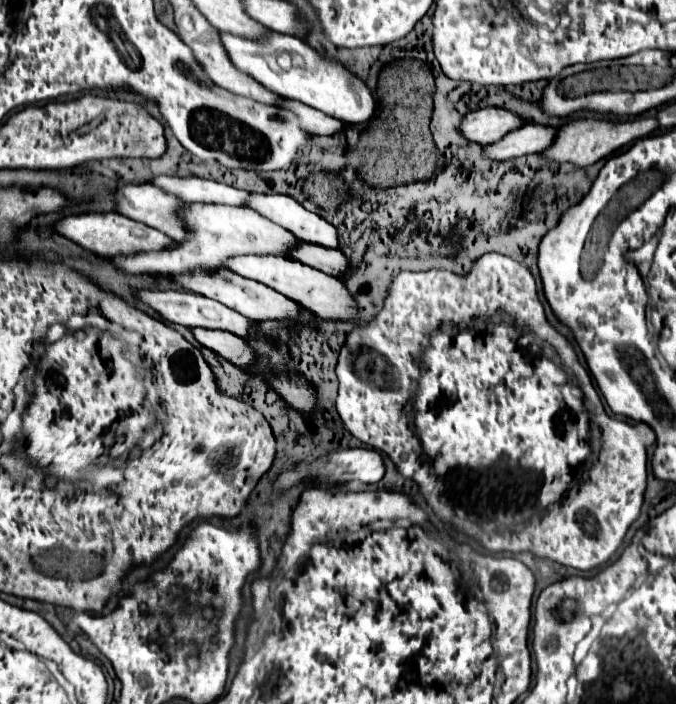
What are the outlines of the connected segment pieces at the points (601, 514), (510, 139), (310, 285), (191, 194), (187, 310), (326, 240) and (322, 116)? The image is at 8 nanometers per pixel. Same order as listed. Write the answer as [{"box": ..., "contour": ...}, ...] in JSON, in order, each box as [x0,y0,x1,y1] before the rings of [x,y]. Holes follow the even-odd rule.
[{"box":[335,252,655,572],"contour":[[[489,252],[473,264],[473,270],[467,276],[455,276],[453,272],[447,272],[447,270],[401,272],[391,284],[391,290],[389,290],[389,296],[385,300],[383,310],[369,324],[357,326],[347,336],[347,342],[341,348],[335,372],[339,378],[337,412],[339,412],[345,428],[363,444],[387,454],[393,460],[393,464],[397,466],[401,476],[413,478],[413,480],[433,480],[433,490],[427,494],[427,502],[431,504],[435,514],[443,522],[449,522],[455,528],[463,530],[465,534],[479,540],[479,544],[491,552],[503,552],[503,550],[523,552],[523,550],[529,550],[529,552],[535,552],[539,558],[549,558],[549,560],[559,562],[563,566],[571,566],[571,568],[587,572],[587,570],[597,568],[599,564],[603,564],[611,558],[611,554],[621,546],[631,522],[635,522],[639,512],[641,512],[645,480],[647,480],[647,446],[655,442],[655,432],[647,424],[631,426],[625,420],[617,420],[617,418],[607,416],[603,402],[591,384],[589,372],[581,370],[581,364],[577,362],[575,350],[557,330],[553,330],[549,326],[545,312],[543,312],[543,306],[537,298],[535,278],[531,276],[531,272],[525,266],[511,260],[509,256]],[[525,330],[535,334],[543,342],[543,346],[551,348],[551,350],[545,350],[545,348],[533,344],[531,334]],[[585,406],[591,414],[591,422],[601,428],[601,441],[595,440],[596,446],[593,448],[593,456],[591,426],[589,426],[589,414],[585,414]]]},{"box":[483,124,557,160],"contour":[[[525,124],[523,128],[509,132],[501,142],[483,146],[483,150],[493,160],[509,160],[523,154],[535,154],[547,150],[553,144],[555,136],[557,136],[557,128]]]},{"box":[229,256,359,322],"contour":[[[249,256],[249,258],[233,258],[233,262],[229,262],[229,268],[245,278],[257,280],[257,282],[281,292],[283,296],[301,304],[303,308],[307,308],[309,312],[313,312],[321,320],[347,322],[347,320],[355,320],[359,314],[359,306],[357,306],[355,298],[351,296],[351,292],[345,288],[345,282],[341,282],[329,274],[321,274],[319,270],[309,268],[307,264],[301,264],[297,260]]]},{"box":[151,176,249,208],"contour":[[[157,176],[151,184],[177,194],[183,202],[203,202],[203,204],[227,204],[247,208],[249,192],[237,190],[227,184],[205,178],[177,178],[177,176]]]},{"box":[137,290,251,340],"contour":[[[167,290],[167,292],[139,292],[137,294],[145,304],[149,304],[153,310],[157,310],[165,320],[173,322],[173,324],[181,324],[181,326],[189,326],[189,328],[209,328],[209,330],[227,330],[239,338],[249,340],[251,338],[251,320],[241,316],[239,312],[211,300],[205,298],[201,294],[193,294],[193,292],[175,292],[175,290]]]},{"box":[249,194,339,248],"contour":[[[251,194],[249,208],[257,210],[275,224],[287,228],[291,234],[309,244],[319,244],[325,248],[339,248],[339,234],[333,224],[323,220],[319,214],[305,210],[291,196],[275,194]]]},{"box":[279,100,347,136],"contour":[[[287,100],[285,104],[279,104],[279,106],[293,110],[293,114],[297,114],[301,118],[305,130],[309,130],[311,134],[317,134],[317,136],[333,136],[333,134],[339,134],[347,126],[343,120],[331,118],[329,114],[313,110],[313,108],[305,106],[301,102],[295,102],[295,100]]]}]

